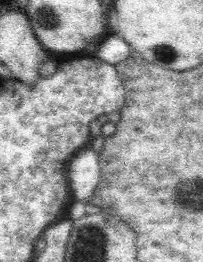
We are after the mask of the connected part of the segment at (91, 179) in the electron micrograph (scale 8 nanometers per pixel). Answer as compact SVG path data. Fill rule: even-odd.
M91 146L69 160L68 186L72 201L89 203L100 180L100 160Z

